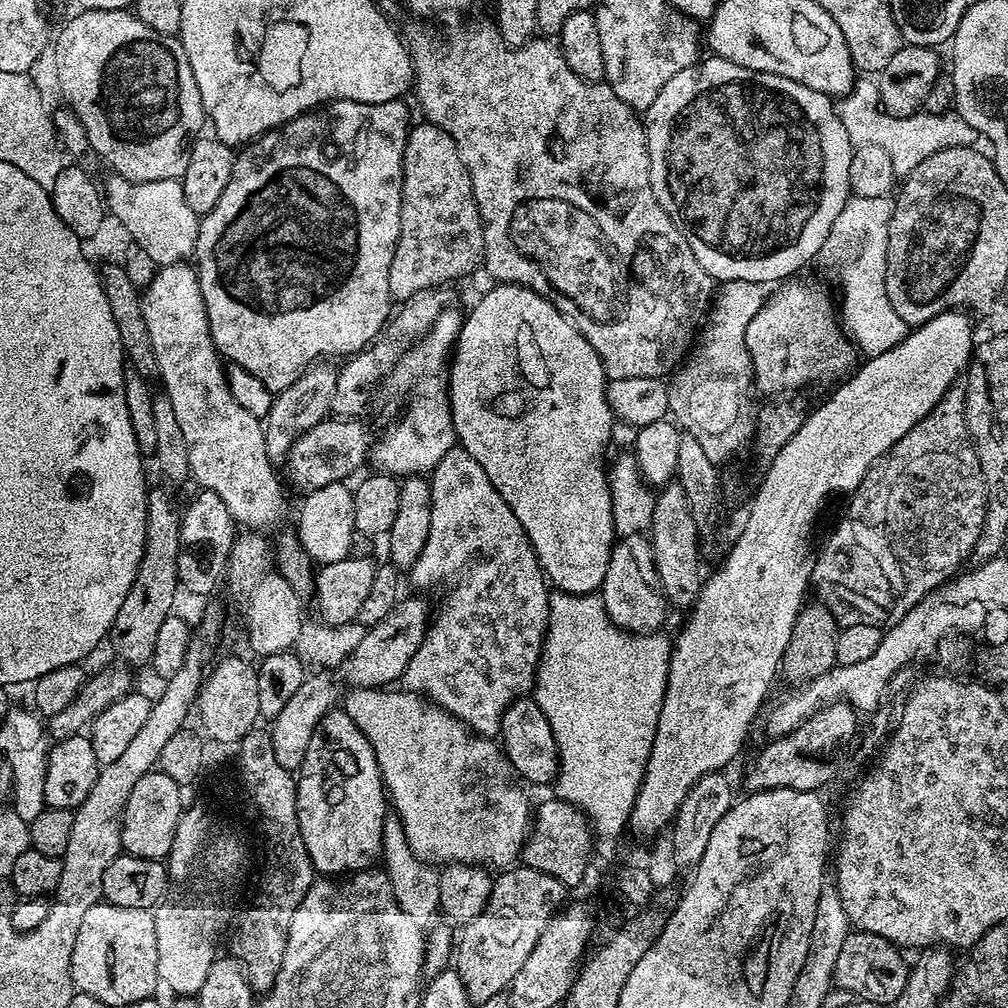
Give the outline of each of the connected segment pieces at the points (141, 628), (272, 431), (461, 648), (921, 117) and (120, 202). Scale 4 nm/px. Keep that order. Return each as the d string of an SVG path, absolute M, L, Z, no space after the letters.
M153 487L148 493L148 518L146 520L146 546L134 586L130 594L118 606L118 618L114 618L110 633L110 644L125 665L147 665L154 654L154 644L158 632L168 616L173 615L171 606L174 592L180 586L178 578L178 554L180 553L180 517L181 509L176 509L176 500L167 492L167 487Z
M319 360L308 367L291 386L273 397L270 414L264 417L266 450L274 464L283 461L291 452L293 442L329 417L338 382L339 367L330 360Z
M457 446L438 462L438 466L430 473L432 485L432 509L430 510L430 538L426 538L426 546L418 554L418 558L412 563L410 575L412 584L416 588L436 588L439 584L448 587L448 593L444 596L444 605L441 606L441 616L429 627L428 635L424 637L422 646L410 658L402 677L402 684L409 692L419 692L439 708L444 708L452 716L456 716L460 723L467 724L478 736L496 738L500 735L500 723L502 714L514 703L516 699L529 695L533 691L536 682L536 668L540 664L540 655L544 649L544 635L548 633L548 602L550 599L550 585L545 577L544 571L540 569L538 558L532 549L532 543L528 535L522 530L518 518L514 518L514 510L506 506L502 494L486 478L486 470L478 466L478 462L469 452Z
M872 78L857 79L851 92L839 101L838 111L852 145L856 148L878 146L886 150L898 178L909 176L915 166L938 150L973 147L980 138L979 132L956 112L933 113L922 110L912 116L890 114L880 102L880 85Z
M115 174L109 175L106 208L128 231L127 239L142 246L157 266L187 261L195 253L201 217L190 210L180 180L134 182Z

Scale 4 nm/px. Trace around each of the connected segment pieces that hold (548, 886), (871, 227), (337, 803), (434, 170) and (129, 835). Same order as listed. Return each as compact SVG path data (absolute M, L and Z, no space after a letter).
M512 866L501 871L492 882L492 896L478 918L463 925L454 948L454 971L462 978L466 994L473 1005L481 1006L492 995L503 993L514 974L522 970L522 962L530 958L530 950L538 946L542 930L553 916L565 907L566 889L558 878L523 866Z
M849 195L828 235L826 256L840 263L840 288L844 291L842 324L865 357L886 354L886 350L902 343L910 331L910 325L898 318L886 294L888 223L893 203L891 195L882 198Z
M328 711L314 730L314 738L310 738L310 746L306 746L306 758L296 776L296 805L302 842L317 873L355 874L371 869L375 865L372 863L381 859L382 826L385 816L389 815L390 804L374 750L347 712Z
M420 122L420 125L413 127L408 133L406 150L404 151L404 173L402 174L402 218L400 219L400 233L398 234L398 246L394 250L394 262L390 262L390 294L393 301L403 302L412 299L419 292L439 289L441 286L448 286L451 280L460 280L468 276L477 267L481 267L484 258L484 223L480 221L480 211L474 198L474 190L470 182L470 174L458 154L458 146L454 146L454 138L446 134L436 124Z
M153 770L142 774L142 778L134 785L134 790L130 793L130 802L126 802L126 814L122 822L122 842L120 846L127 855L146 858L147 860L163 861L171 853L172 843L180 825L180 817L186 811L184 796L180 792L183 792L182 786L178 782L174 782L174 778L170 778L165 772Z

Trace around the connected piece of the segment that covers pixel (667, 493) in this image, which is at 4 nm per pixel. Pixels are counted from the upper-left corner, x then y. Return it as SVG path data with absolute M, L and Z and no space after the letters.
M669 482L655 493L655 502L650 539L654 562L660 576L661 586L669 605L691 609L702 587L700 564L702 565L702 545L700 535L690 508L690 498L679 482Z

